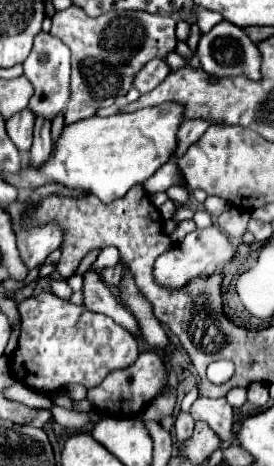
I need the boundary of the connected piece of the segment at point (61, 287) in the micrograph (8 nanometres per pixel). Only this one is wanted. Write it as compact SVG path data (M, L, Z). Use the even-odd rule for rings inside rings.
M49 278L49 284L51 284L51 290L53 290L53 294L57 294L59 298L65 298L65 300L69 300L69 296L71 296L71 288L69 288L69 284L65 282L65 280L53 280L53 278Z

